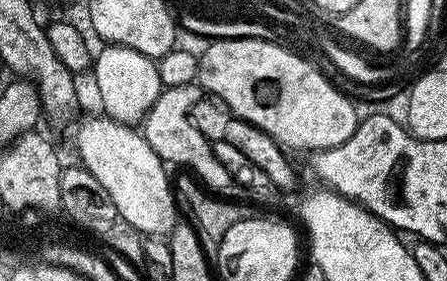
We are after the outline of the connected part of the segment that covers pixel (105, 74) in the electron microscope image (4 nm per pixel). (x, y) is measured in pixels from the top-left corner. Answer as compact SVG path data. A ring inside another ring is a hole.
M109 44L101 48L103 50L98 50L93 59L92 75L94 74L94 82L98 85L98 98L106 109L103 110L105 117L122 122L125 126L141 123L164 89L158 62L144 56L144 52L132 52L132 48Z

